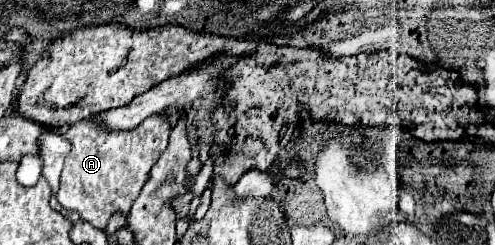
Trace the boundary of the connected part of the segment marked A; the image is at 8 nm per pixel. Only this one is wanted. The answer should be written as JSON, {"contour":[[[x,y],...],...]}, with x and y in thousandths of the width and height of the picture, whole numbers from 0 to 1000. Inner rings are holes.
{"contour":[[[323,465],[255,539],[214,539],[178,490],[162,490],[133,522],[125,555],[145,580],[145,612],[129,661],[117,824],[137,857],[162,865],[166,898],[182,906],[190,931],[210,931],[226,865],[242,857],[246,873],[259,873],[299,735],[303,686],[339,596],[343,514],[335,473]]]}

